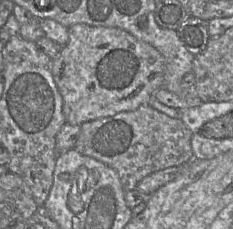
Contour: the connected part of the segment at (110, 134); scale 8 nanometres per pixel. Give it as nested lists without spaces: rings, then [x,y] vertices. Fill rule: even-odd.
[[[148,103],[133,111],[84,122],[74,149],[115,169],[123,189],[130,191],[151,173],[190,161],[194,157],[192,135],[180,118],[171,118]]]

